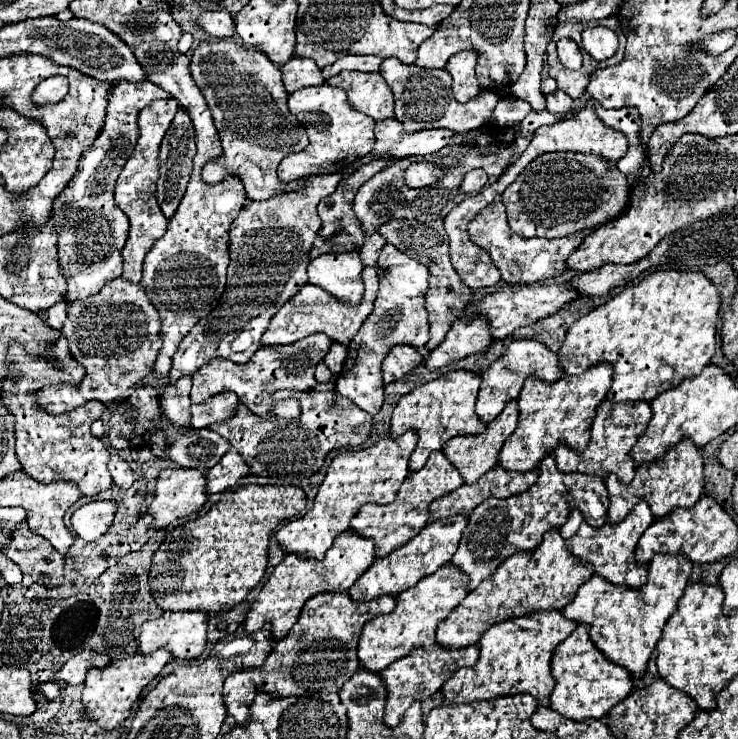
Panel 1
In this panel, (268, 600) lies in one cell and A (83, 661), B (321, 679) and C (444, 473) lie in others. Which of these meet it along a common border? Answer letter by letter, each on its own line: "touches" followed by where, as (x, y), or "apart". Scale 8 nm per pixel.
A: apart
B: touches (302, 609)
C: touches (366, 538)

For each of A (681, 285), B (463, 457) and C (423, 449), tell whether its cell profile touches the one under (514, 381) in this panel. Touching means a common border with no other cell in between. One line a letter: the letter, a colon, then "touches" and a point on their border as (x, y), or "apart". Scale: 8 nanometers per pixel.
A: touches (560, 365)
B: touches (501, 410)
C: touches (476, 401)

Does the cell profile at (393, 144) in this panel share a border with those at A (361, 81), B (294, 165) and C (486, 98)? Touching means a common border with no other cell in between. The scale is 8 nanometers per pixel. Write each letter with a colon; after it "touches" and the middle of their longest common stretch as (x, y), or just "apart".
A: touches (384, 118)
B: touches (374, 136)
C: touches (421, 130)

